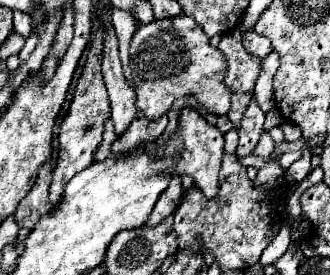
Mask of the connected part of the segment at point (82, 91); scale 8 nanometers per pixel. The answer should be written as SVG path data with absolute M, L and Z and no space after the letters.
M98 28L94 34L94 40L88 48L88 60L84 66L84 72L76 84L76 92L74 92L74 100L70 104L70 110L66 114L66 118L60 124L60 134L58 134L58 162L56 162L56 170L54 170L54 180L50 184L50 206L56 206L56 202L60 202L60 194L64 194L64 186L68 184L68 180L72 176L76 176L80 170L88 168L90 164L94 164L94 154L96 154L96 146L100 146L102 142L102 130L106 120L110 118L108 112L108 96L106 96L106 86L102 80L102 42L104 42L104 28Z

